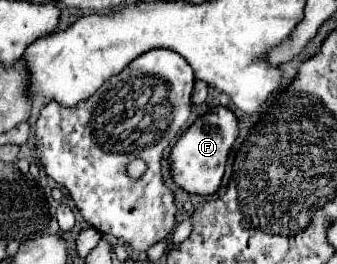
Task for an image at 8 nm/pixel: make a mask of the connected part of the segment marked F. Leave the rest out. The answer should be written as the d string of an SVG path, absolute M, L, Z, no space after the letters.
M218 106L196 118L194 124L186 130L186 134L174 144L170 152L170 174L172 180L188 194L210 196L220 188L224 166L228 160L228 152L238 138L238 120L230 108Z

